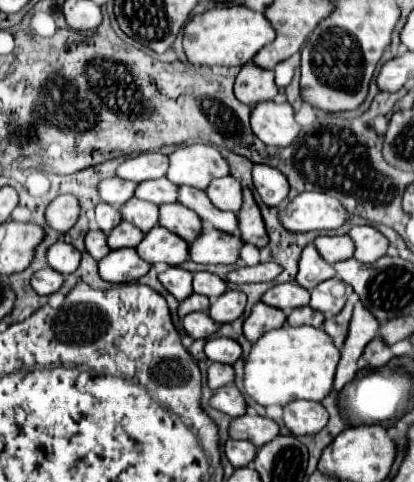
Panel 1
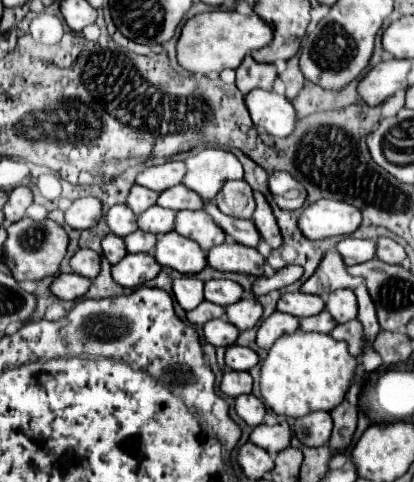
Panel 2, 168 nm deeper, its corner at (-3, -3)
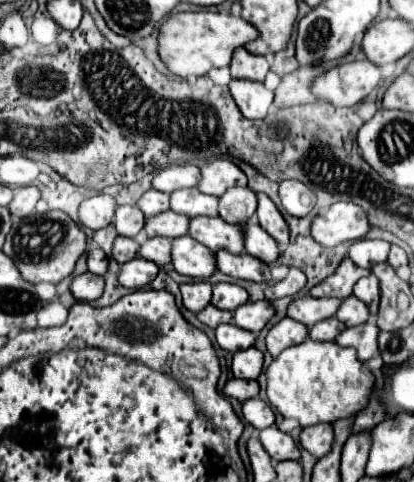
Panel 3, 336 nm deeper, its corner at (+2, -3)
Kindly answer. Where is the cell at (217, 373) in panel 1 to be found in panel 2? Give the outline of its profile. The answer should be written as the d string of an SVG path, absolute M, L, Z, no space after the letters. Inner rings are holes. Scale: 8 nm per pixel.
M226 370L220 382L220 390L226 396L240 396L240 394L248 394L252 392L252 376L248 372L234 372L234 370Z

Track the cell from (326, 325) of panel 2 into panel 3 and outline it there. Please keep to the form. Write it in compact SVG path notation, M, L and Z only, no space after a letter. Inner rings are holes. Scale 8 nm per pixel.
M327 318L317 322L315 326L309 328L309 338L311 340L335 340L335 336L343 330L345 326L339 324L337 318Z

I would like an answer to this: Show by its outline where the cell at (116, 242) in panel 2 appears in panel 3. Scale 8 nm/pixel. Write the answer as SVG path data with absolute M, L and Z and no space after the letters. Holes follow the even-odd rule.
M117 236L115 242L113 242L113 250L111 250L111 258L119 264L131 260L137 256L137 248L139 244L133 240L133 238L123 238L123 236Z

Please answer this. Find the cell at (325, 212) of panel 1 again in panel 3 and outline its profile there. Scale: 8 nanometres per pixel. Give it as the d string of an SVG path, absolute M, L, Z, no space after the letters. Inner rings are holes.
M337 202L311 220L311 236L323 246L355 242L363 238L369 228L365 212L351 202Z

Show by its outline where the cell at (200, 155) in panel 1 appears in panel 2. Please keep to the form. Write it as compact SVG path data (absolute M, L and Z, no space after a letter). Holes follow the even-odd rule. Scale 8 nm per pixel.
M204 148L186 160L188 172L184 186L198 192L204 200L214 200L228 180L242 180L244 170L232 152L220 148Z

